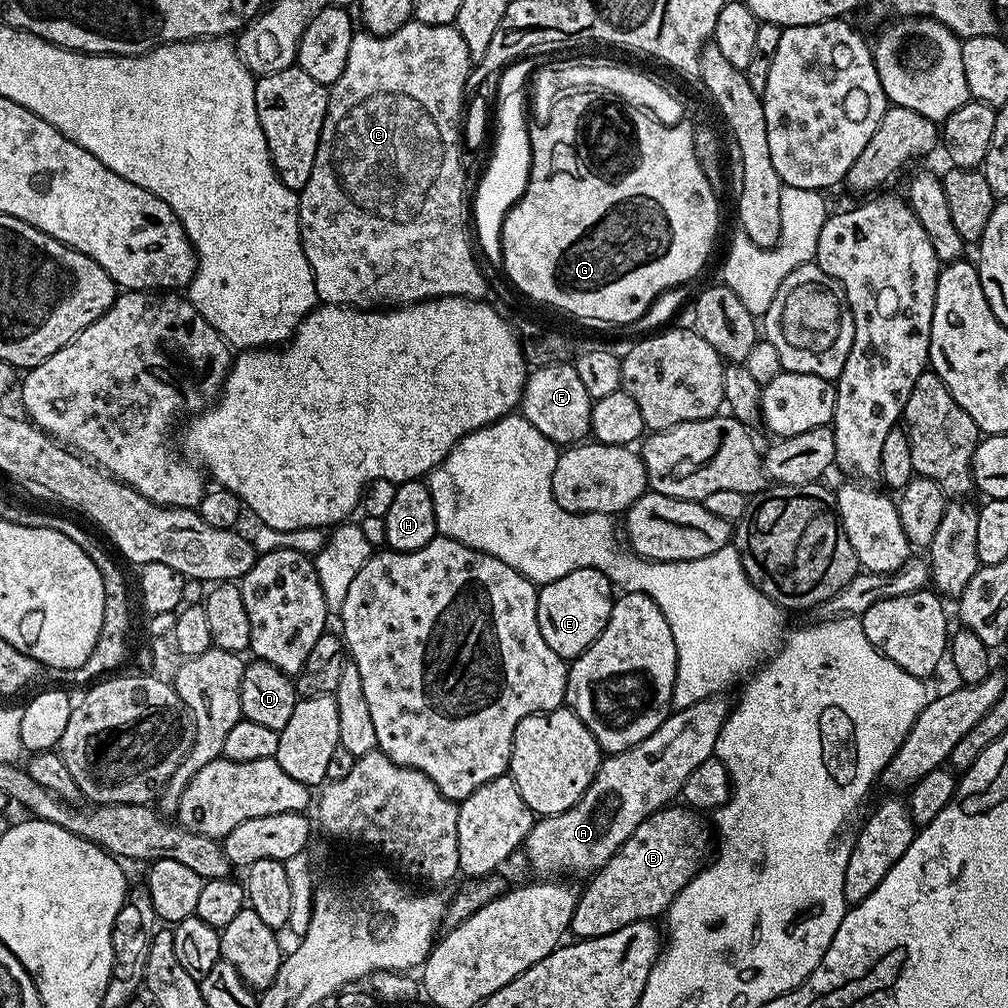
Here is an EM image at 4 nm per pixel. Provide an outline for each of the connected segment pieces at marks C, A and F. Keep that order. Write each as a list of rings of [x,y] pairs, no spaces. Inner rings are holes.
[[[415,18],[408,21],[407,24],[402,25],[398,30],[394,30],[390,34],[385,36],[374,36],[367,30],[360,30],[353,35],[350,42],[350,54],[346,54],[346,70],[342,70],[342,74],[337,78],[332,85],[330,85],[330,91],[328,93],[328,109],[326,110],[326,122],[322,126],[322,134],[320,135],[320,141],[318,142],[318,154],[314,158],[314,170],[310,170],[310,182],[306,182],[304,188],[299,189],[298,195],[300,198],[300,237],[302,238],[302,250],[306,254],[306,262],[310,262],[310,270],[314,274],[314,286],[316,287],[317,301],[326,304],[342,304],[346,308],[363,308],[365,310],[375,309],[377,306],[403,306],[405,304],[414,304],[418,300],[434,300],[438,296],[469,296],[472,300],[478,300],[487,297],[488,292],[488,280],[480,273],[480,268],[476,265],[476,260],[472,257],[472,246],[474,250],[474,244],[471,240],[468,241],[468,234],[470,238],[470,208],[466,203],[464,205],[464,181],[466,180],[466,166],[465,157],[462,152],[454,152],[454,154],[444,154],[440,158],[454,158],[454,160],[440,160],[438,162],[438,156],[434,156],[432,162],[422,162],[418,160],[418,156],[410,156],[410,130],[412,132],[422,132],[422,136],[426,138],[426,142],[438,142],[440,144],[462,144],[462,117],[466,111],[466,95],[464,96],[464,87],[468,84],[468,71],[474,67],[474,61],[470,50],[466,46],[465,39],[462,38],[462,34],[458,34],[458,30],[455,26],[450,24],[443,24],[442,26],[430,26],[429,24],[423,24],[418,22]],[[436,166],[440,166],[440,170],[454,170],[456,174],[420,174],[420,172],[434,172]]]
[[[717,694],[710,698],[702,698],[702,702],[694,702],[694,706],[675,709],[638,746],[634,746],[625,752],[614,752],[605,755],[600,761],[600,768],[594,774],[590,786],[578,798],[570,810],[562,814],[554,814],[537,819],[532,825],[528,839],[524,841],[523,851],[528,851],[528,860],[537,868],[540,874],[556,874],[552,872],[588,872],[595,873],[596,869],[603,866],[611,856],[638,830],[638,826],[658,809],[671,805],[681,795],[683,783],[690,774],[714,756],[716,750],[716,739],[726,722],[730,711],[730,700],[728,704],[727,695]]]
[[[561,362],[533,367],[524,384],[519,411],[534,427],[557,446],[575,446],[591,433],[590,414],[593,400],[586,394],[586,386],[578,379],[575,363]]]

